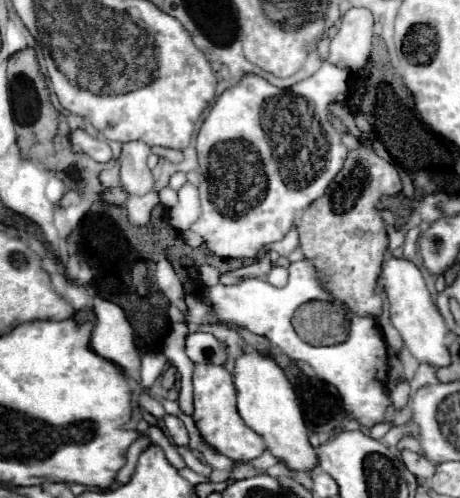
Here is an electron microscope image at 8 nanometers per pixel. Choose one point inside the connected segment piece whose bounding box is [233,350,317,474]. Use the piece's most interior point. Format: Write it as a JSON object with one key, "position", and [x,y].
{"position":[266,401]}

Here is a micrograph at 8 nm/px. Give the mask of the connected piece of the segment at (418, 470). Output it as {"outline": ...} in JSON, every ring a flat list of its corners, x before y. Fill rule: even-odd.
{"outline":[[401,450,401,460,403,464,407,466,407,470,411,474,415,474,419,480,425,480,425,478,431,478,435,474,435,464,429,462,425,456,419,456,411,450]]}

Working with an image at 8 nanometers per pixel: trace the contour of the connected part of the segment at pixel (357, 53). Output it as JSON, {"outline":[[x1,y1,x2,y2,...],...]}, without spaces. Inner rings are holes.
{"outline":[[351,8,337,36,329,46,329,62,351,72,353,66,365,66,373,42,373,16,365,8]]}

